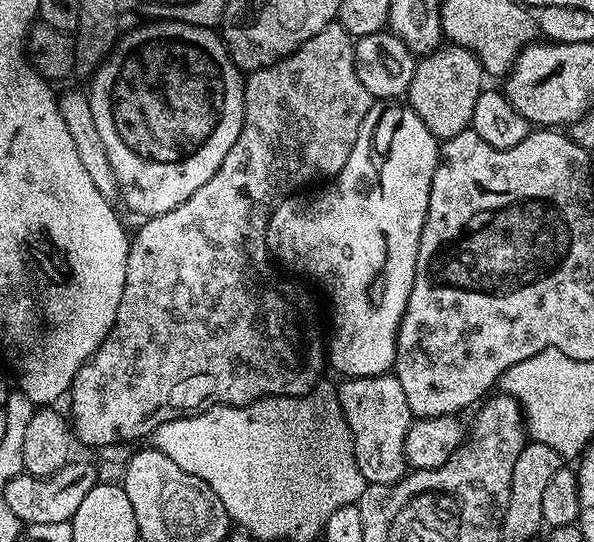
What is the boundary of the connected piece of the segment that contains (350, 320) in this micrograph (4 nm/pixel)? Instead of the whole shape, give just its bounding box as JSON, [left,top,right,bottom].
[267,104,441,379]

